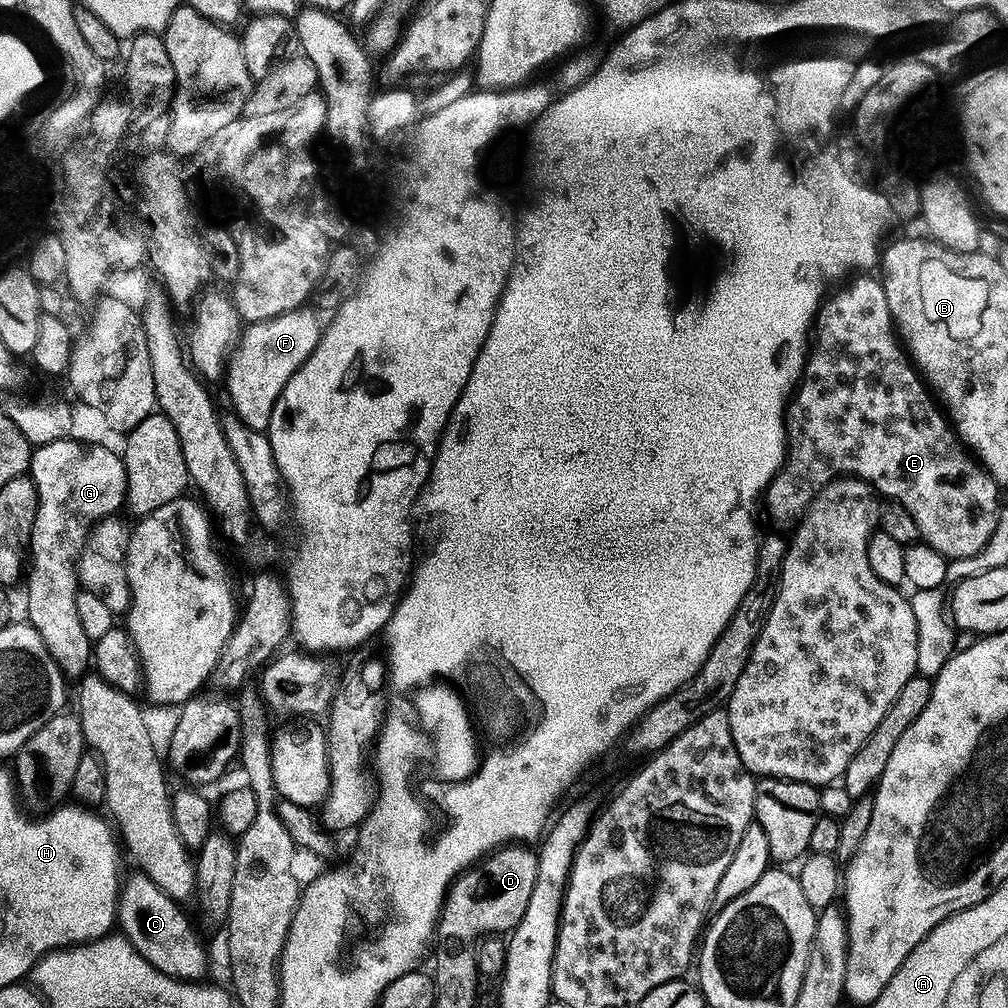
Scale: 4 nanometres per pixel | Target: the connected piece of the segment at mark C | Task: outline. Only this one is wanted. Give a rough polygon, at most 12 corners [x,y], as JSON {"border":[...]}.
{"border":[[143,874],[123,881],[118,924],[162,974],[200,982],[209,949]]}

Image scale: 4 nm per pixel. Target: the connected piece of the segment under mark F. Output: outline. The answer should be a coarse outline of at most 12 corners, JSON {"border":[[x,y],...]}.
{"border":[[305,306],[241,333],[226,369],[235,415],[267,433],[327,325]]}

